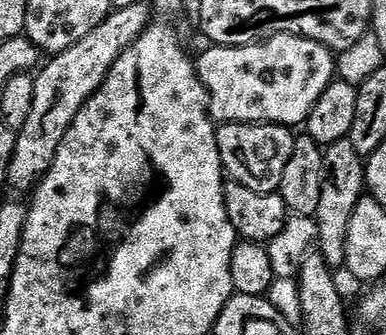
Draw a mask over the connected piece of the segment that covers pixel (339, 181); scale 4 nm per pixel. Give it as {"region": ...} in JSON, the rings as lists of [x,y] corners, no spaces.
{"region":[[[350,138],[326,144],[323,151],[323,184],[321,201],[317,203],[314,221],[319,230],[317,251],[331,269],[345,264],[345,237],[349,233],[349,217],[357,209],[357,201],[365,195],[365,159],[353,149]]]}

